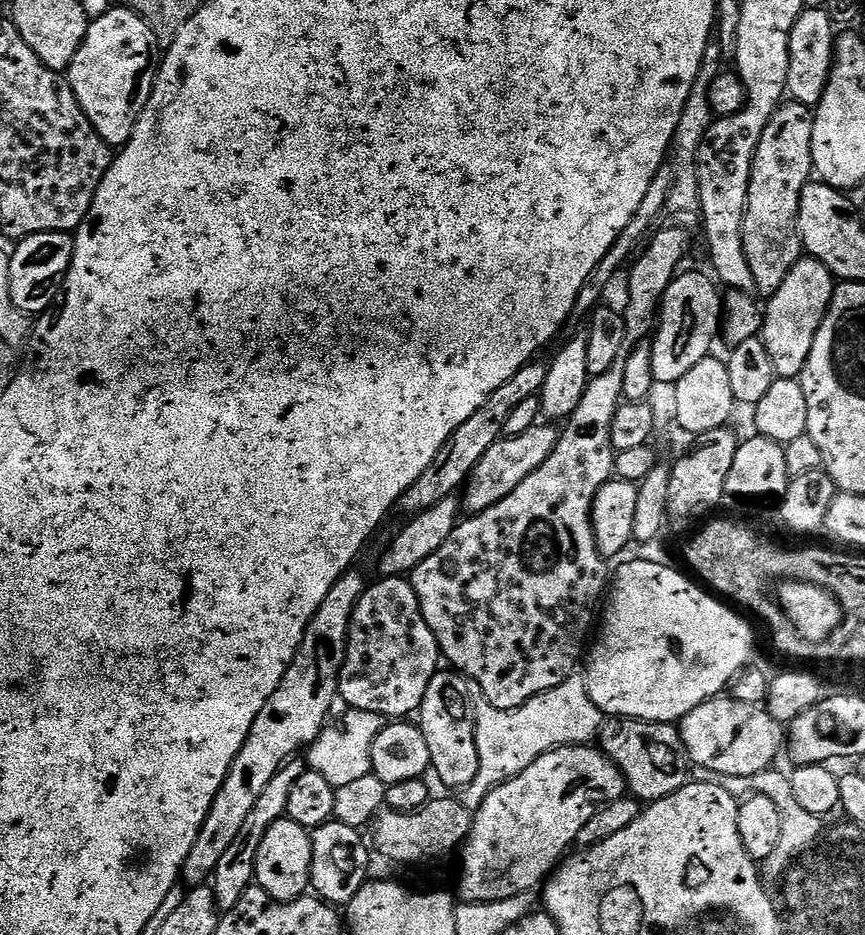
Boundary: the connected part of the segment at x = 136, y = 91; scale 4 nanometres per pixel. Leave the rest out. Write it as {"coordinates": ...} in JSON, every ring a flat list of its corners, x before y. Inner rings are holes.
{"coordinates":[[113,6,89,23,86,38,67,70,68,83,86,118,90,118,94,130,113,150,130,142,134,126,150,98,158,71,156,47,157,38,141,16,128,8]]}

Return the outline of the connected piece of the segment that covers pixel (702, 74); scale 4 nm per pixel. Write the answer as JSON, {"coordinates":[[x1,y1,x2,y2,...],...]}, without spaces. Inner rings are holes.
{"coordinates":[[709,43,702,66,698,70,698,78,690,90,690,98,686,98,686,106,682,106,682,118,678,122,676,136,672,139,670,149,671,159,674,161,676,173,674,174,674,186,670,186,670,198,668,199,667,211,673,212,676,216,696,216,700,210,700,195,698,194,698,174,696,173,696,159,698,158,698,146,702,146,706,130,712,124,714,119,710,98,708,97,708,87,714,78,722,70,722,57,720,54,720,45]]}

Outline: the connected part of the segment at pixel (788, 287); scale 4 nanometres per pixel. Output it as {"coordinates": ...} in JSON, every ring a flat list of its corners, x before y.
{"coordinates":[[801,258,788,271,785,282,769,297,765,305,760,339,771,356,779,379,797,379,804,369,817,331,828,312,835,292,836,280,824,264,811,258]]}

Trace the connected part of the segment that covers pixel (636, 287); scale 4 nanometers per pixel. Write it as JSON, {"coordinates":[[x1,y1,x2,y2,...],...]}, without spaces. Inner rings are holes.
{"coordinates":[[664,228,658,232,643,245,642,251,627,269,628,305,622,308,626,326,622,350,618,350,618,358,614,358,610,370,589,379,582,402,578,402,568,419,563,421,554,454,550,454,550,458,546,458,546,462,542,462,542,466,538,466,538,470,534,470,534,474,530,474,522,486,518,486,518,490,506,494,502,502,490,506,490,510,461,519,439,550,430,554,430,558,426,558,426,562,419,564,410,574,422,614,434,638,440,643,441,657,447,663,449,660,452,663,449,665,467,677,475,687,477,684,484,691,481,692,483,699,498,710,522,706,530,702,530,698,546,690,554,690,554,686,574,675,579,669,576,667,579,664,581,667,589,643,588,631,592,628,592,619,595,616,597,619,598,609,605,599,610,584,610,568,608,572,604,565,607,564,606,557,598,550,594,538,592,499,604,484,613,479,616,470,616,452,610,442,610,422,614,422,614,414,622,403,624,360,649,335,664,292,681,271,680,263,688,252,686,229]]}

